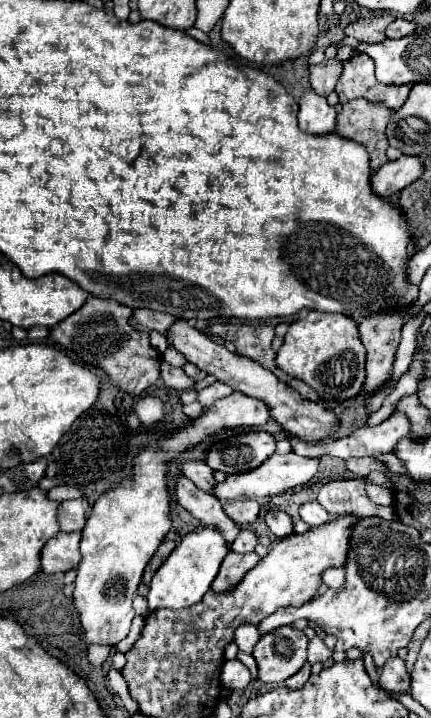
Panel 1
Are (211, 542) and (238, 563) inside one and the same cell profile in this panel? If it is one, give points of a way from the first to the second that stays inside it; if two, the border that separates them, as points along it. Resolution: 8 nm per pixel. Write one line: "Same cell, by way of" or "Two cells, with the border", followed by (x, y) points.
Two cells, with the border (211, 589), (212, 582), (214, 581), (214, 578), (218, 575), (218, 570), (220, 569), (222, 560), (226, 557), (226, 554), (229, 553), (230, 548)

